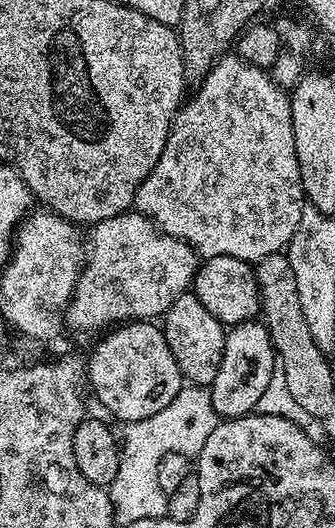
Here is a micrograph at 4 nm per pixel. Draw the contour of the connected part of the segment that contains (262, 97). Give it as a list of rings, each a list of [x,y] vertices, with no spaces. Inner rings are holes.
[[[234,53],[221,57],[214,68],[197,86],[198,91],[192,94],[176,110],[176,118],[172,120],[172,130],[168,133],[166,147],[162,147],[162,155],[158,155],[158,163],[150,175],[138,187],[134,202],[135,212],[152,218],[160,232],[184,241],[194,250],[197,258],[207,259],[218,255],[230,255],[234,259],[242,259],[249,263],[260,261],[275,253],[287,250],[294,231],[298,231],[298,223],[302,219],[302,211],[306,204],[302,179],[298,171],[298,151],[294,151],[294,123],[292,122],[292,99],[271,77],[271,74],[258,66],[246,62]]]

